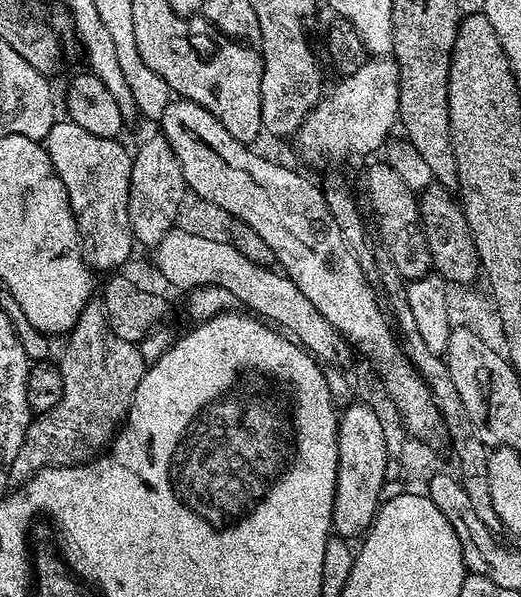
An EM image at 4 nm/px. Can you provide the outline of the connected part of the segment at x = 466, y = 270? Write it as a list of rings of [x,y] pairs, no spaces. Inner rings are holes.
[[[429,183],[422,193],[419,193],[419,208],[421,210],[421,230],[425,236],[425,247],[432,268],[446,282],[457,285],[469,285],[478,280],[477,248],[471,239],[471,231],[467,227],[465,213],[444,185]]]

